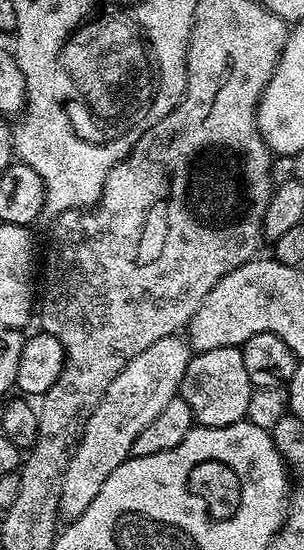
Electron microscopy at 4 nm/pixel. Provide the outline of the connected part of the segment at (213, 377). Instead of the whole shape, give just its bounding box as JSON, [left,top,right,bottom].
[178,347,253,428]

